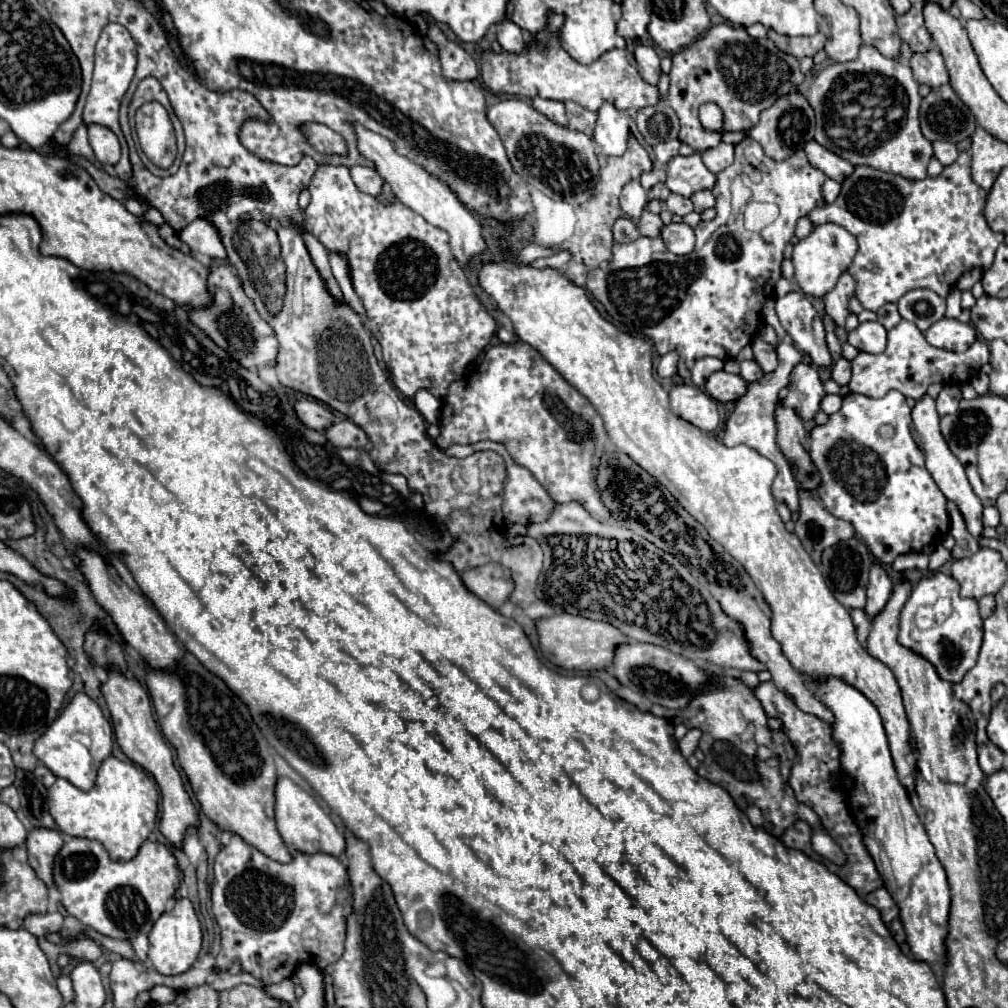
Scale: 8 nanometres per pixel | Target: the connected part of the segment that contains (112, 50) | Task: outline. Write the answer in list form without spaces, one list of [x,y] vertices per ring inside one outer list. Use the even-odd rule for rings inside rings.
[[[107,24],[97,40],[97,46],[95,46],[95,72],[93,72],[93,84],[91,84],[91,90],[89,90],[89,96],[87,96],[87,102],[85,102],[83,110],[83,124],[73,134],[73,140],[69,142],[67,148],[57,148],[53,144],[53,150],[51,154],[59,154],[59,156],[65,156],[67,152],[71,154],[77,154],[77,156],[83,156],[87,158],[89,162],[93,162],[95,166],[103,168],[105,172],[109,172],[111,176],[117,176],[121,180],[129,180],[131,178],[131,164],[129,164],[129,152],[127,152],[127,144],[125,144],[125,138],[119,125],[119,118],[117,118],[117,112],[119,112],[120,104],[123,99],[123,94],[127,92],[129,88],[129,82],[135,74],[135,64],[137,64],[137,48],[135,48],[135,42],[131,38],[131,34],[127,34],[127,28],[119,26],[119,24]],[[89,124],[101,124],[101,126],[107,126],[109,130],[113,130],[119,137],[121,142],[121,160],[115,164],[115,166],[101,166],[97,160],[95,160],[95,154],[89,146],[88,140],[88,126]]]

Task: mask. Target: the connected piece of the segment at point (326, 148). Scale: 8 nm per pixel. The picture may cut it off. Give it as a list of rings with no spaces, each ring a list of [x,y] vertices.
[[[307,122],[307,124],[301,124],[301,130],[303,130],[307,142],[317,152],[321,152],[321,154],[341,154],[341,156],[347,154],[347,144],[331,128],[327,128],[319,122]]]

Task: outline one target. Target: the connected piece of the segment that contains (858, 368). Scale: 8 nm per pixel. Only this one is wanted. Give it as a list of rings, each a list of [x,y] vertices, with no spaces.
[[[901,320],[895,328],[889,330],[889,342],[883,354],[867,354],[859,352],[859,356],[851,362],[853,366],[853,378],[849,382],[851,392],[869,396],[869,398],[883,398],[889,390],[899,390],[903,396],[919,400],[927,386],[933,382],[939,384],[967,384],[971,382],[979,368],[989,362],[989,346],[987,342],[975,340],[965,352],[949,352],[943,348],[931,346],[923,332],[907,320]]]

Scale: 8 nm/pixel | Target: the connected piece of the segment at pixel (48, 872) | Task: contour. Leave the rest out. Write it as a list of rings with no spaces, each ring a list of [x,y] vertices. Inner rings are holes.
[[[35,828],[27,834],[25,848],[29,852],[29,866],[37,876],[51,888],[53,886],[53,858],[63,846],[63,836],[59,830]]]

